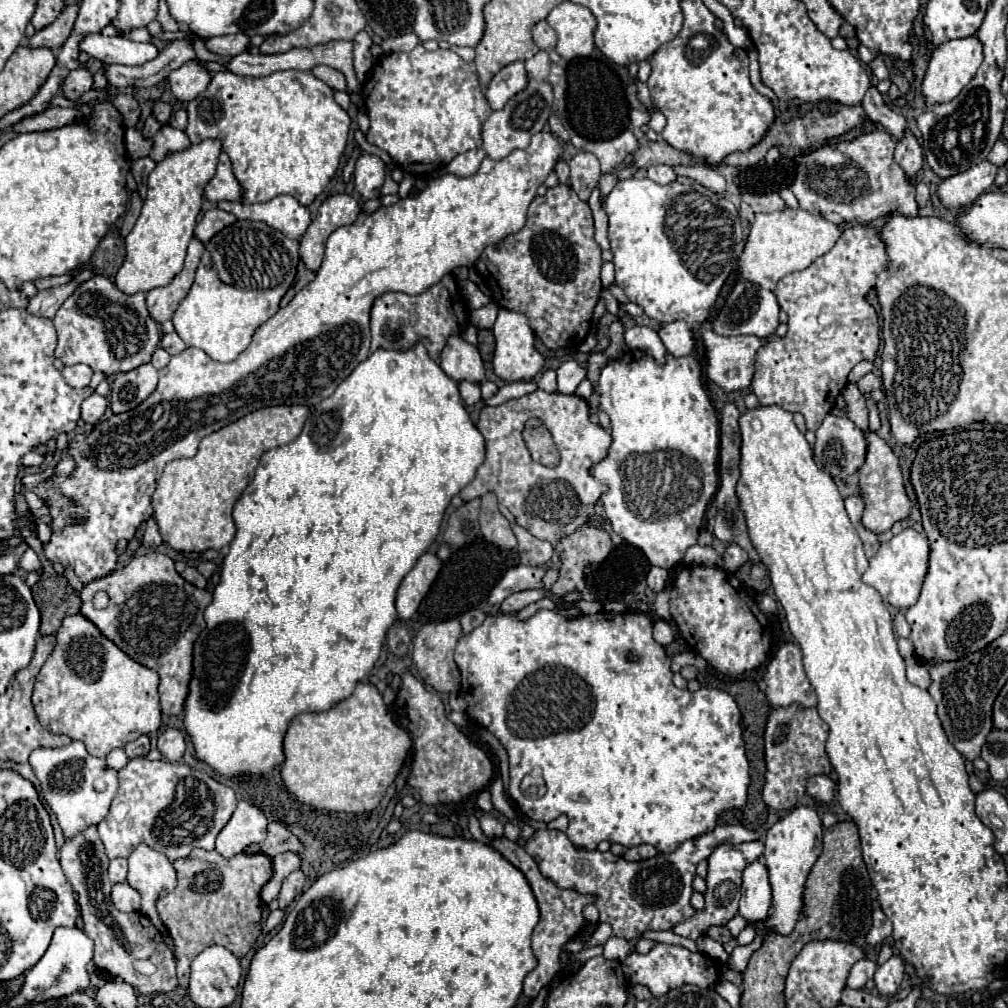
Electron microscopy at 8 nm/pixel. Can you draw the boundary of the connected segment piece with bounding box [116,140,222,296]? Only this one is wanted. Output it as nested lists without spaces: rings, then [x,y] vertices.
[[[204,140],[184,152],[166,156],[156,164],[148,176],[148,192],[142,212],[130,234],[124,238],[126,258],[116,272],[116,286],[124,294],[132,296],[136,292],[166,286],[182,270],[186,248],[196,226],[196,216],[202,208],[202,190],[216,172],[220,152],[220,140]]]

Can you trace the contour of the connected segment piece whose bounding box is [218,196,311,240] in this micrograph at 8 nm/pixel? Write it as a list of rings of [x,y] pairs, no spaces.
[[[276,196],[264,204],[220,202],[218,208],[234,214],[238,220],[262,220],[292,240],[300,240],[311,223],[310,212],[292,196]]]

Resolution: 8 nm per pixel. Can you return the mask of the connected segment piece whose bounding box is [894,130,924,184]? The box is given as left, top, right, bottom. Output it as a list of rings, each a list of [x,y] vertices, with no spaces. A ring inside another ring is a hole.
[[[906,130],[906,136],[896,144],[894,160],[904,170],[908,182],[914,184],[916,182],[916,174],[920,172],[924,160],[922,160],[922,148],[920,148],[918,140],[914,138],[914,134],[910,130]]]

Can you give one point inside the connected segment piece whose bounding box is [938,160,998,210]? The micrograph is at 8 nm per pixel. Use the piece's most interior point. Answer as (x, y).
(956, 191)

